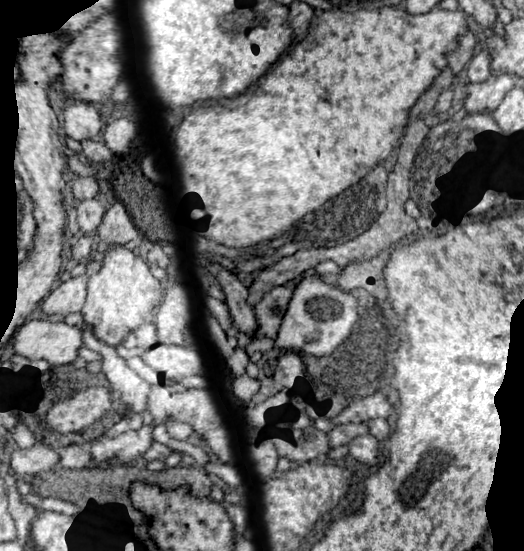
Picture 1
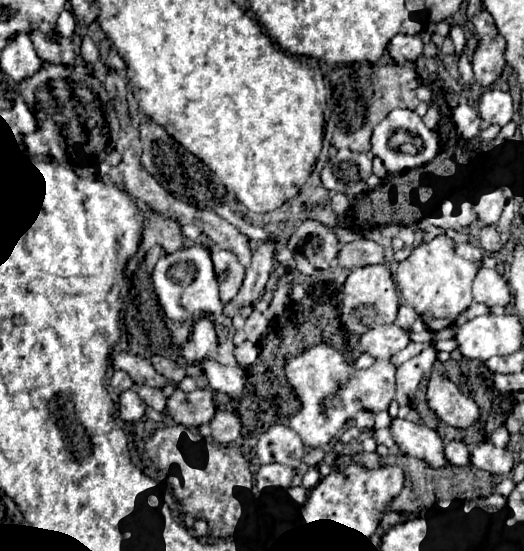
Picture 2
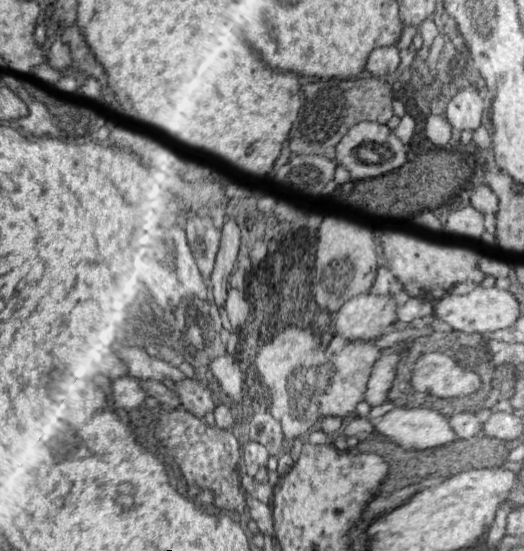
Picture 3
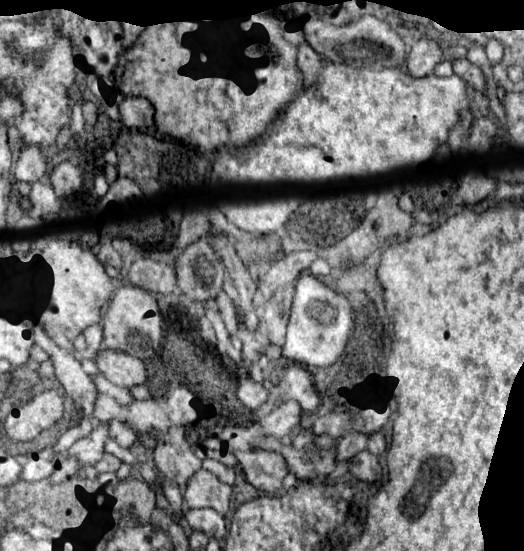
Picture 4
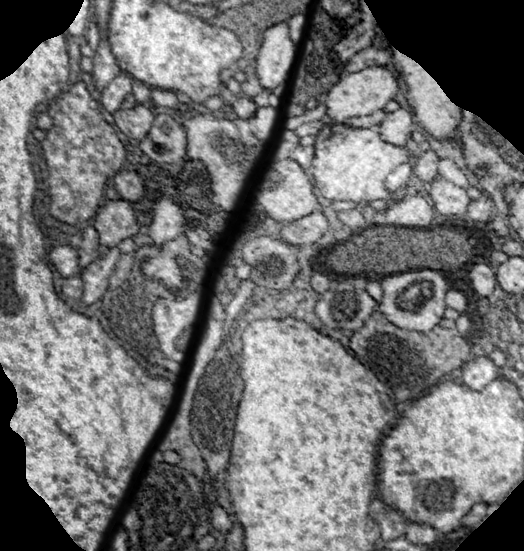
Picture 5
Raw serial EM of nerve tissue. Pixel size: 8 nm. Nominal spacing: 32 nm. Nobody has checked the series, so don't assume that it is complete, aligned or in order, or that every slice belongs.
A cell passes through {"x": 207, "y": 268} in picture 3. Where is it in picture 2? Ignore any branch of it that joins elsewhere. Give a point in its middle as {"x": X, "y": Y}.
{"x": 228, "y": 273}

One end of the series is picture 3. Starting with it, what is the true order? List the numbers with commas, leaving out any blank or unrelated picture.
3, 5, 2, 1, 4

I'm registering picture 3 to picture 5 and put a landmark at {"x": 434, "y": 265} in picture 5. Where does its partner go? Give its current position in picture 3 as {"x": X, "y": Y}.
{"x": 406, "y": 169}

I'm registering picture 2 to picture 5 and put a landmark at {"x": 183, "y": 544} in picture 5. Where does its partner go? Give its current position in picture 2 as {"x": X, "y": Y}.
{"x": 72, "y": 83}

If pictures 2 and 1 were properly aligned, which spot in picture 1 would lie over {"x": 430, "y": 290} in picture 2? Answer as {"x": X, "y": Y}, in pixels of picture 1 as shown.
{"x": 124, "y": 305}

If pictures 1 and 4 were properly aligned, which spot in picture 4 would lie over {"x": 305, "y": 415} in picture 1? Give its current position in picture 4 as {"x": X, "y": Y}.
{"x": 309, "y": 433}

